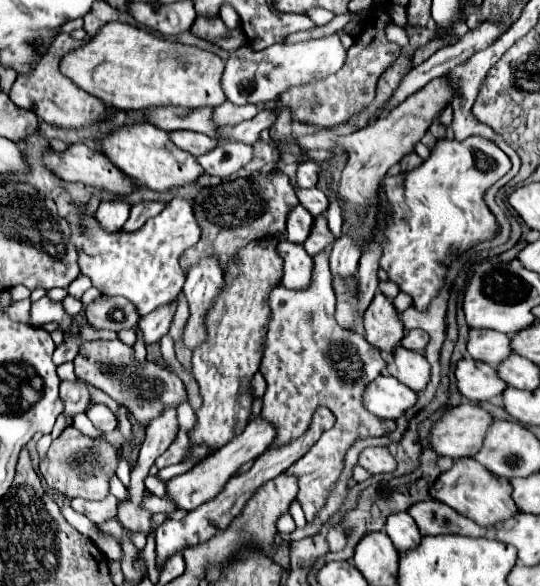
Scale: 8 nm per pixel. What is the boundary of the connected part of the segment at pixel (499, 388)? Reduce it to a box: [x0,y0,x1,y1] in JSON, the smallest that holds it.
[456,358,506,402]

